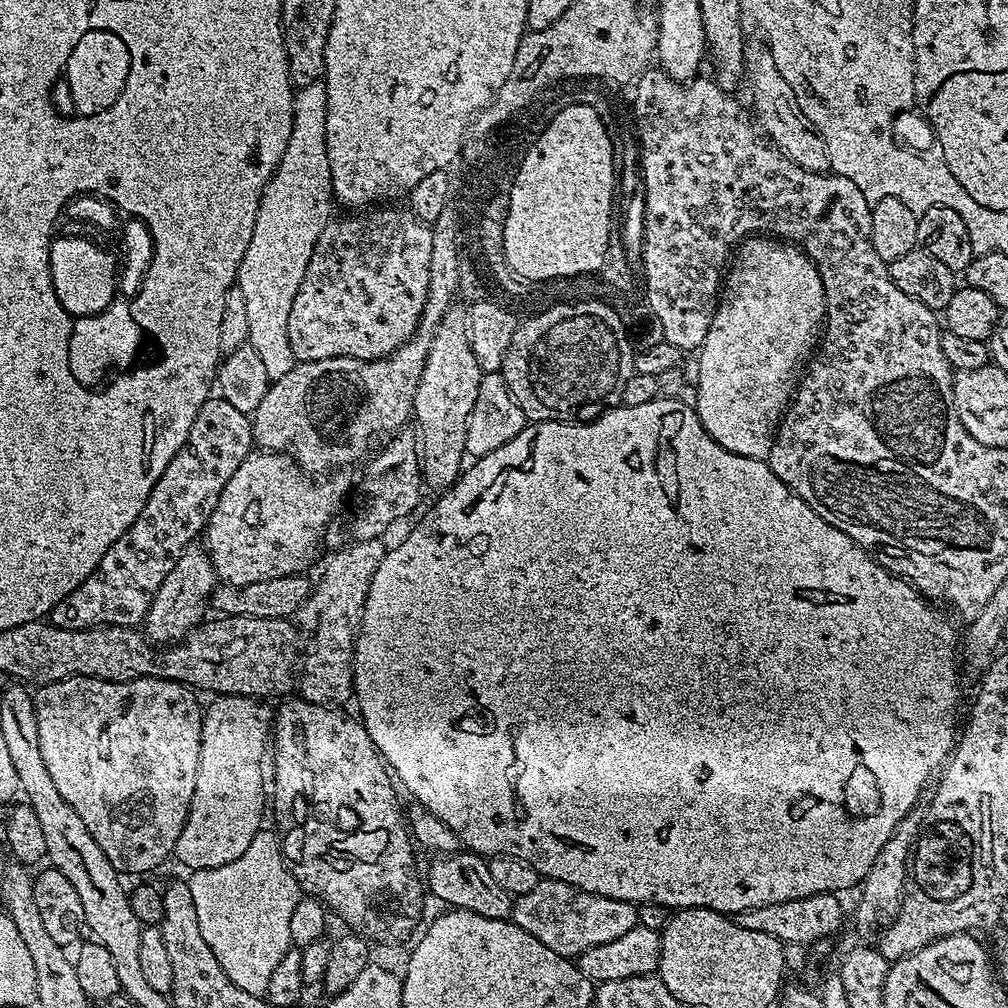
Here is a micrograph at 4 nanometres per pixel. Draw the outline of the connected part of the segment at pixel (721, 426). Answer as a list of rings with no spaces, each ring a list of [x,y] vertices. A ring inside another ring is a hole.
[[[753,234],[743,241],[735,249],[734,259],[726,272],[726,279],[722,284],[722,291],[718,297],[716,311],[711,313],[710,319],[704,330],[704,341],[698,349],[700,361],[696,364],[696,400],[694,407],[702,426],[726,450],[730,450],[739,456],[754,458],[755,460],[767,460],[772,442],[776,438],[776,430],[780,427],[781,419],[792,399],[796,395],[797,387],[802,379],[802,373],[813,355],[818,344],[818,337],[822,332],[822,325],[826,319],[824,310],[824,287],[822,278],[814,266],[814,262],[797,245],[789,244],[779,238],[773,238],[767,234]]]

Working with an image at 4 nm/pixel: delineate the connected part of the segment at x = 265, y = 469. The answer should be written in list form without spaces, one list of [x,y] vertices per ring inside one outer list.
[[[267,450],[249,452],[242,466],[234,470],[230,482],[226,482],[218,498],[218,506],[214,506],[208,526],[202,533],[217,581],[230,586],[248,586],[250,582],[266,578],[282,578],[309,571],[307,568],[315,562],[332,519],[340,512],[340,499],[344,496],[343,490],[331,484],[328,478],[317,479],[320,480],[317,484],[312,480],[315,479],[309,473],[300,471],[295,460],[285,453]]]

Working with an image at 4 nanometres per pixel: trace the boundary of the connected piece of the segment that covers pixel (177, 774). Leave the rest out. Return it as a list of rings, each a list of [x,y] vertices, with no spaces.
[[[71,676],[58,682],[39,685],[35,689],[38,750],[42,752],[42,762],[46,762],[46,771],[50,773],[58,794],[62,794],[62,798],[66,798],[66,802],[74,806],[74,814],[78,814],[78,818],[86,822],[86,830],[90,830],[94,842],[102,846],[102,854],[110,858],[116,871],[121,874],[152,872],[167,856],[171,857],[176,851],[178,834],[182,834],[182,826],[186,822],[190,802],[194,798],[194,782],[198,782],[198,758],[204,725],[204,713],[199,698],[201,699],[189,685],[179,684],[177,680],[159,680],[156,676],[143,676],[126,682],[110,682],[93,676]]]

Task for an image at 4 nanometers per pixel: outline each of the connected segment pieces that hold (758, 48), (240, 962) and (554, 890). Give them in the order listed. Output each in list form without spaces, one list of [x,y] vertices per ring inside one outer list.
[[[749,43],[746,48],[746,84],[752,87],[751,111],[764,133],[778,146],[778,150],[782,150],[782,154],[786,154],[786,158],[790,158],[790,162],[802,166],[802,170],[807,172],[827,173],[828,155],[822,138],[813,130],[806,114],[802,114],[794,90],[790,90],[790,82],[786,82],[777,70],[767,43],[759,43]]]
[[[261,830],[254,842],[246,846],[246,854],[242,854],[242,858],[234,858],[234,862],[226,862],[226,866],[195,869],[186,880],[194,905],[197,906],[199,929],[218,958],[219,965],[225,970],[226,977],[242,990],[261,997],[270,984],[270,974],[290,949],[290,914],[294,914],[294,906],[302,898],[302,889],[280,850],[281,837],[272,832]]]
[[[541,878],[530,894],[513,899],[510,919],[513,924],[526,930],[526,934],[534,934],[542,946],[550,946],[554,954],[575,958],[590,950],[590,946],[614,942],[614,938],[622,938],[622,934],[638,927],[636,909],[637,905],[628,900],[590,894],[566,882]]]

